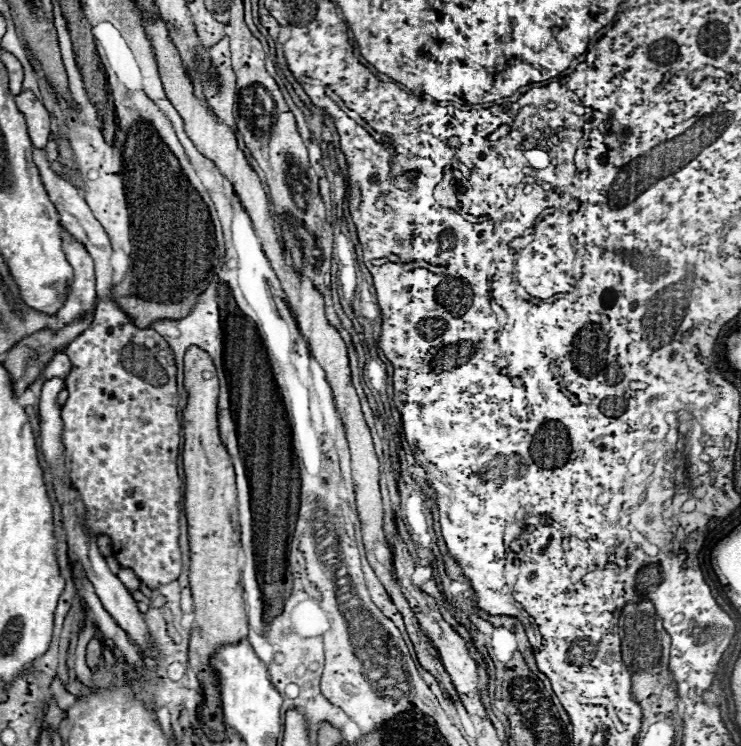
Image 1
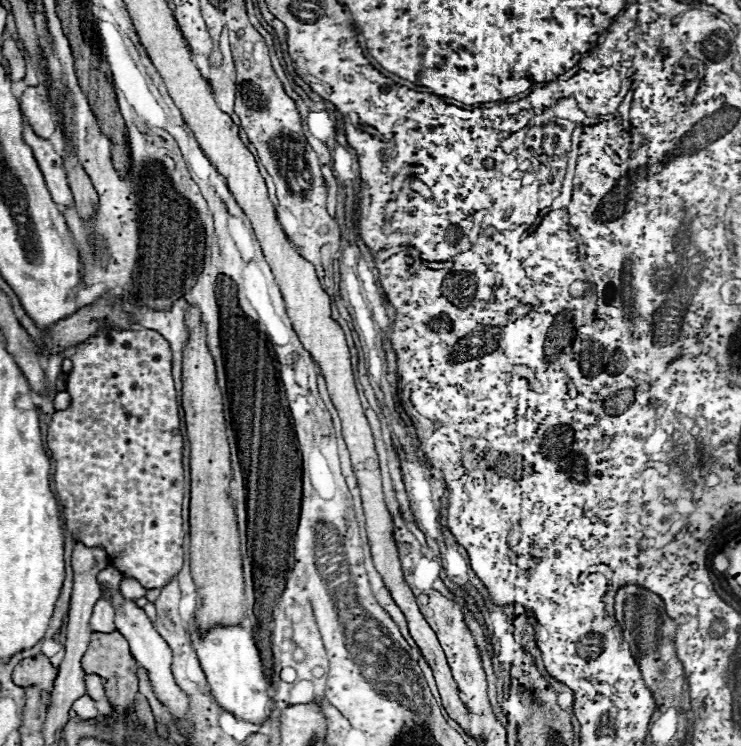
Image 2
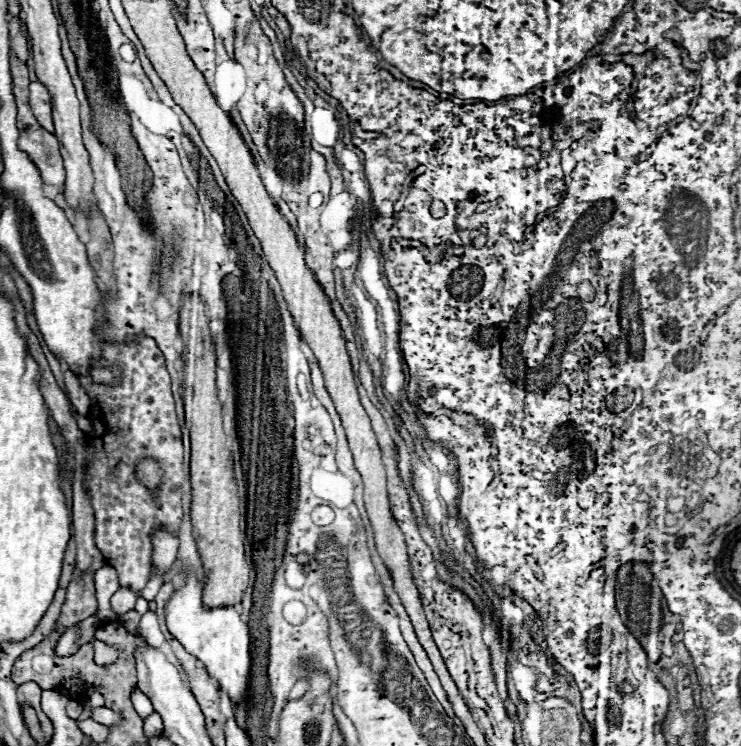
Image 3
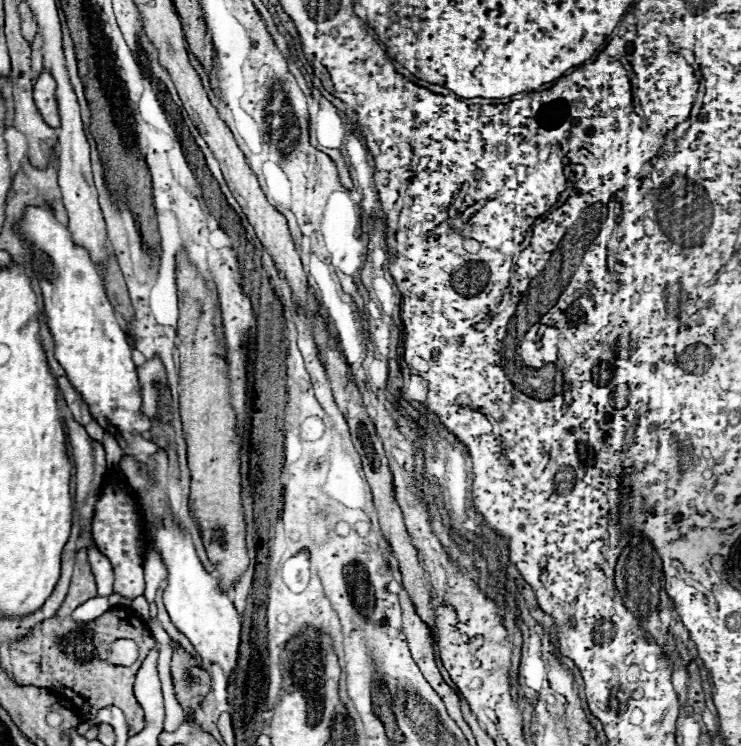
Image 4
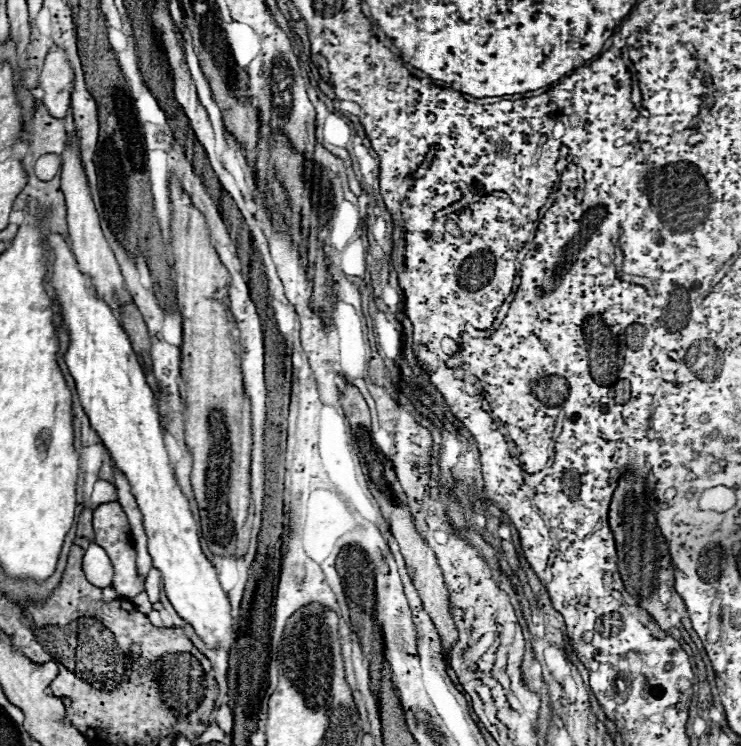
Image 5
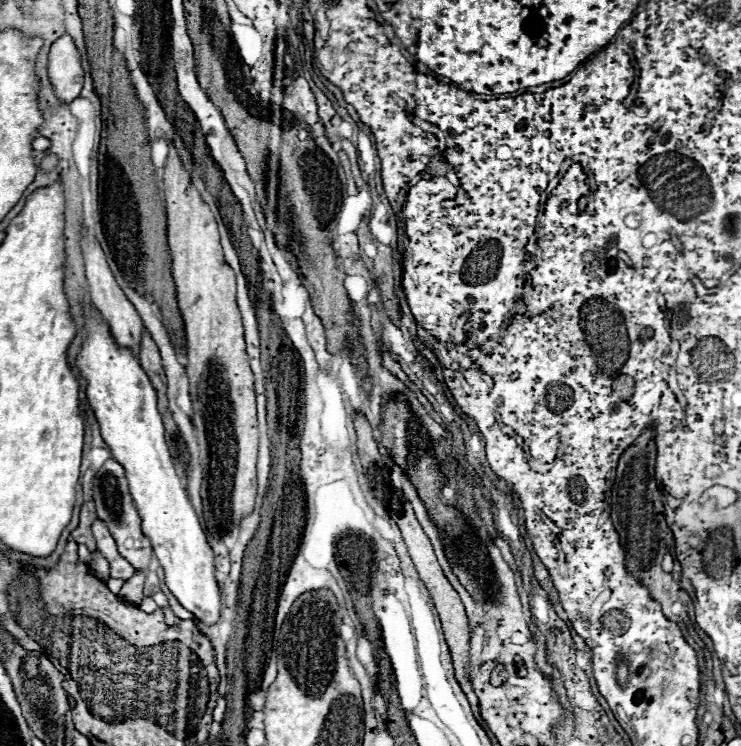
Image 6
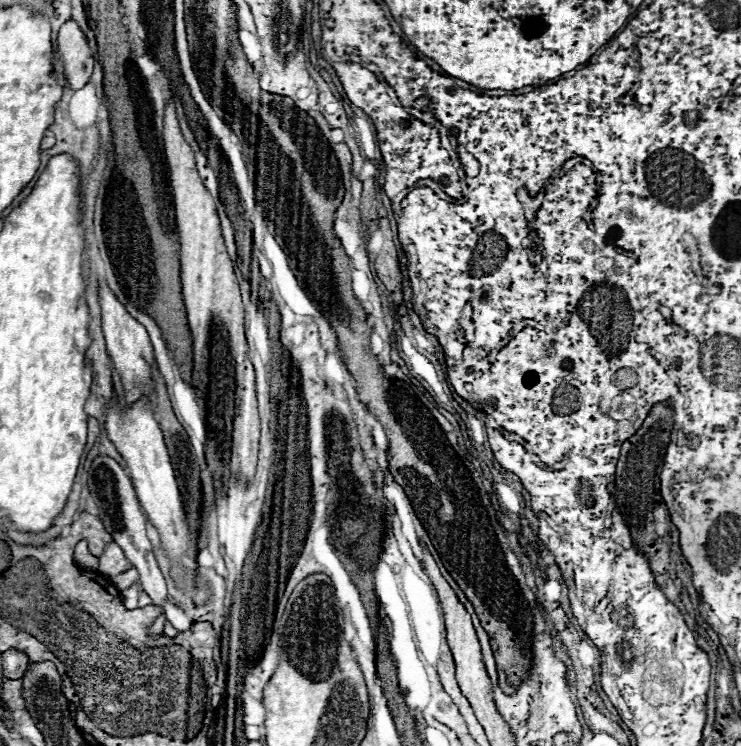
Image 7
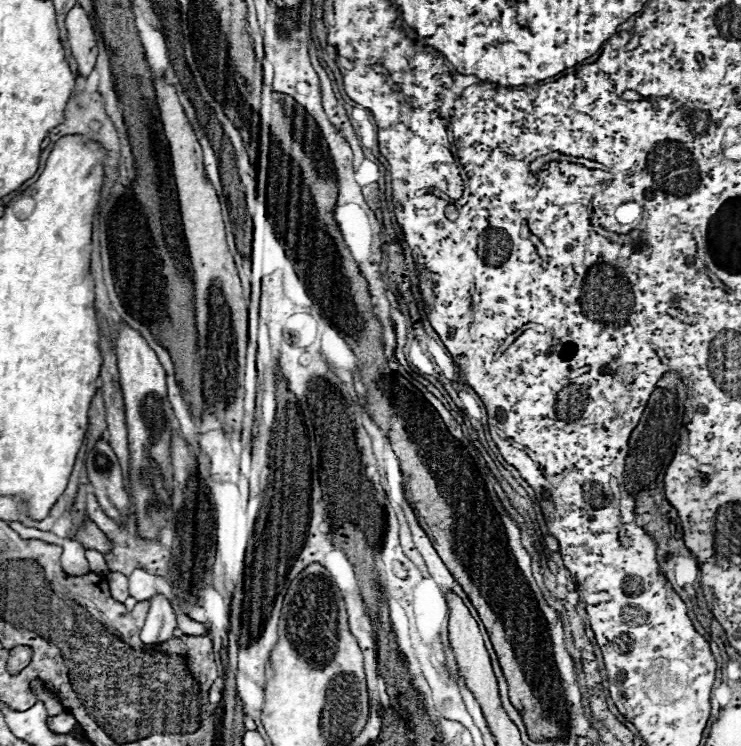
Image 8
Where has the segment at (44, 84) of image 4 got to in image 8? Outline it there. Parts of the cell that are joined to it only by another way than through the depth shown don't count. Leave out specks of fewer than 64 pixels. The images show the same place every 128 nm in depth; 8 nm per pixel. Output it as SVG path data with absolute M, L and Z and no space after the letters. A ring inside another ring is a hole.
M76 4L66 16L66 40L70 44L70 52L78 64L78 76L86 78L96 64L96 36L86 12Z

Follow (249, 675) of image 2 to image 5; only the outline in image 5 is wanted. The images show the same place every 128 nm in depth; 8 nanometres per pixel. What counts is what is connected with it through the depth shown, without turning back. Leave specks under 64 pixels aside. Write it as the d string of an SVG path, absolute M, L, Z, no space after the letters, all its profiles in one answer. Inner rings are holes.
M50 232L46 240L52 254L50 284L56 292L60 316L70 336L64 362L74 378L76 392L92 428L98 432L104 446L110 450L112 460L132 486L132 494L142 510L152 564L160 570L164 580L164 592L178 616L192 626L206 648L230 650L236 640L230 602L218 582L216 568L208 562L200 548L198 526L192 518L188 500L178 488L168 466L154 392L146 384L146 376L126 332L120 326L120 320L100 298L92 278L78 270L64 236Z

